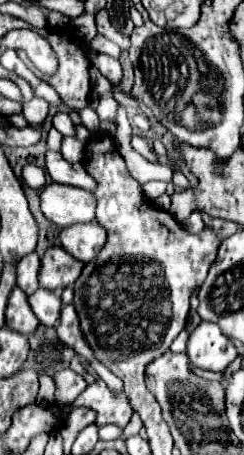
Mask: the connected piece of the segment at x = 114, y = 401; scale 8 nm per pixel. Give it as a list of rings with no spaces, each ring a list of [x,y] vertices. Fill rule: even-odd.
[[[97,379],[93,385],[89,385],[89,389],[85,389],[85,393],[75,399],[73,407],[97,409],[95,423],[99,427],[109,423],[125,427],[133,415],[133,407],[129,405],[125,393],[111,391],[103,379]]]

